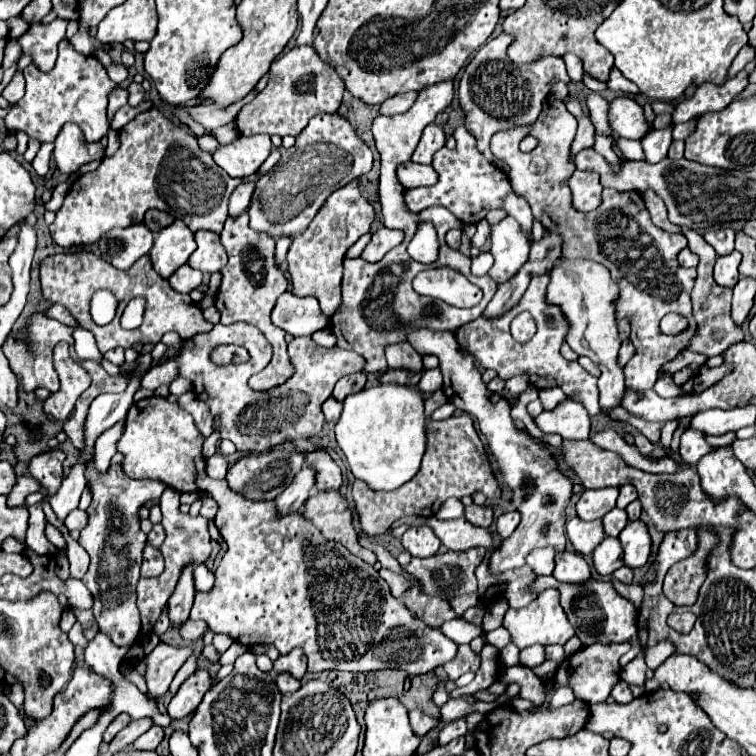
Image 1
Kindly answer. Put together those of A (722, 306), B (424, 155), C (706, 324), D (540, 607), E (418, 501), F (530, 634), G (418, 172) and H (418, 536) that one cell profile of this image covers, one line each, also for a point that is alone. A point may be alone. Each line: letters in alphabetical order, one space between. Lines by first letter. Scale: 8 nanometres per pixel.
A C
B
D F
E
G
H

